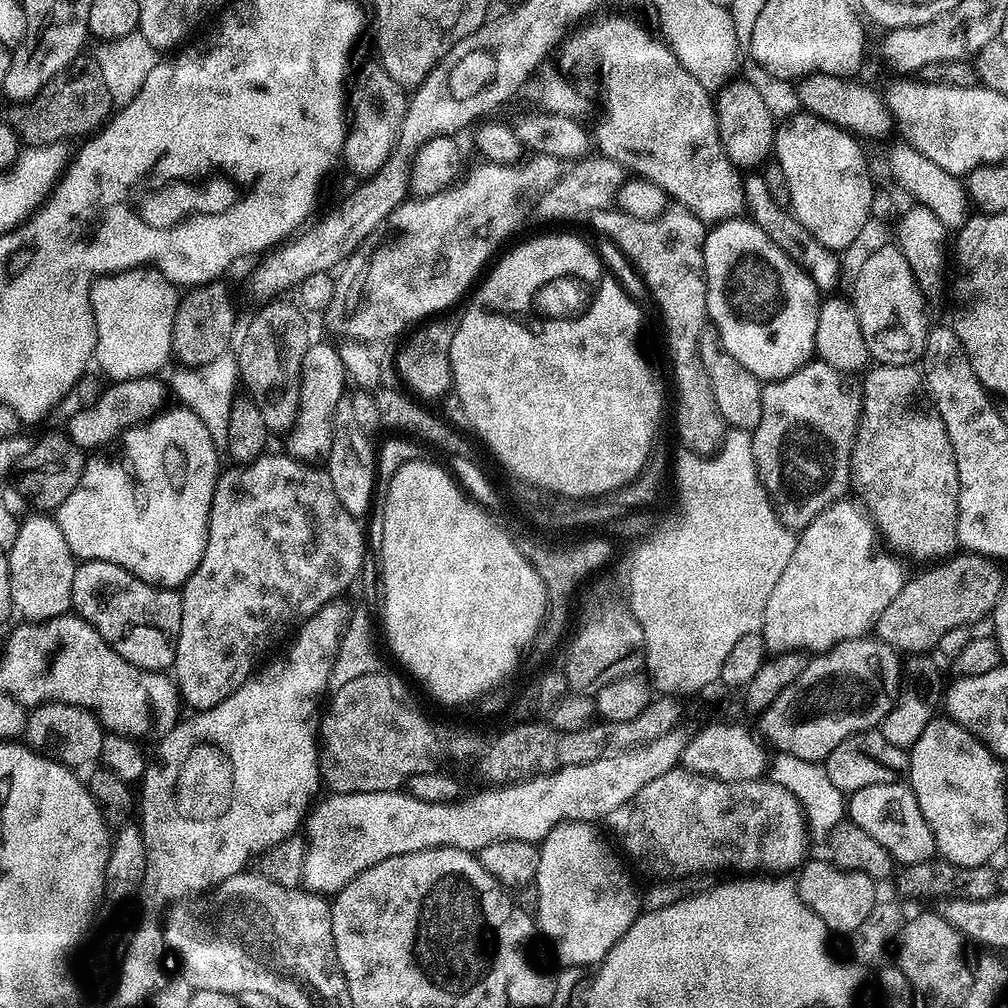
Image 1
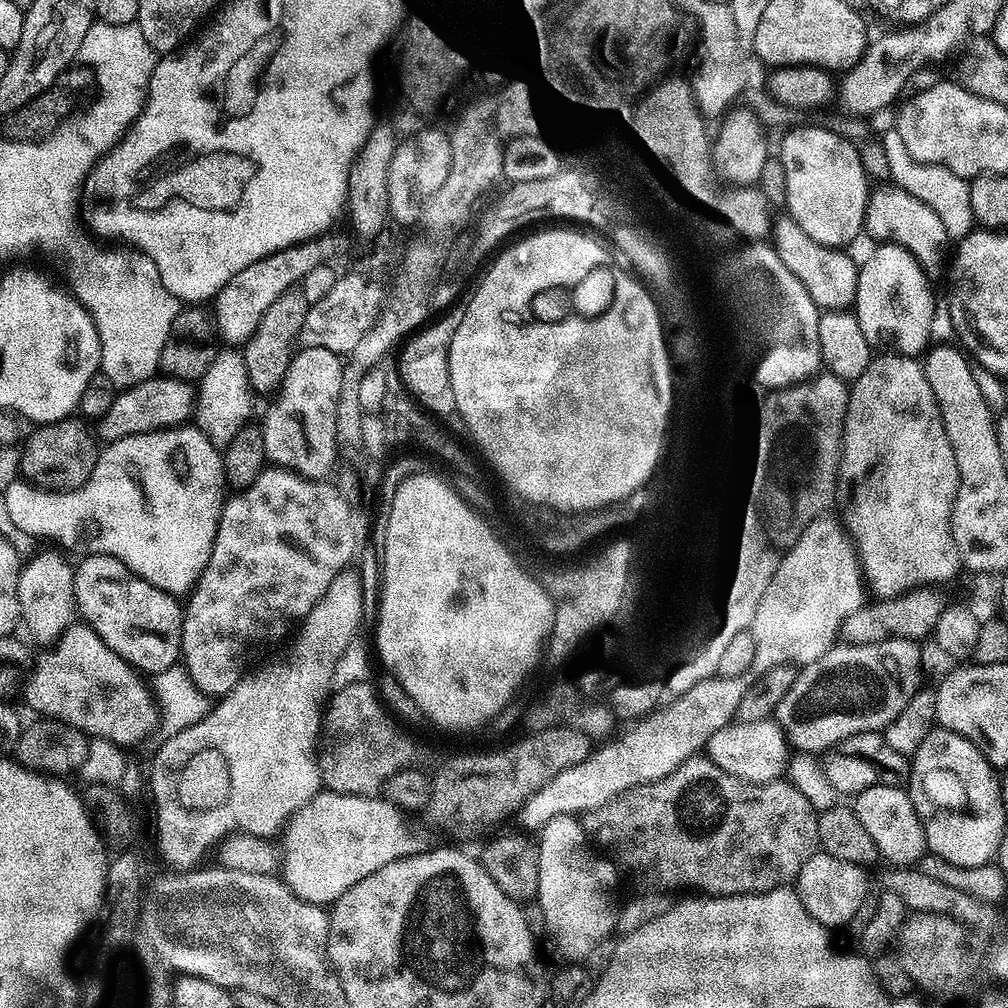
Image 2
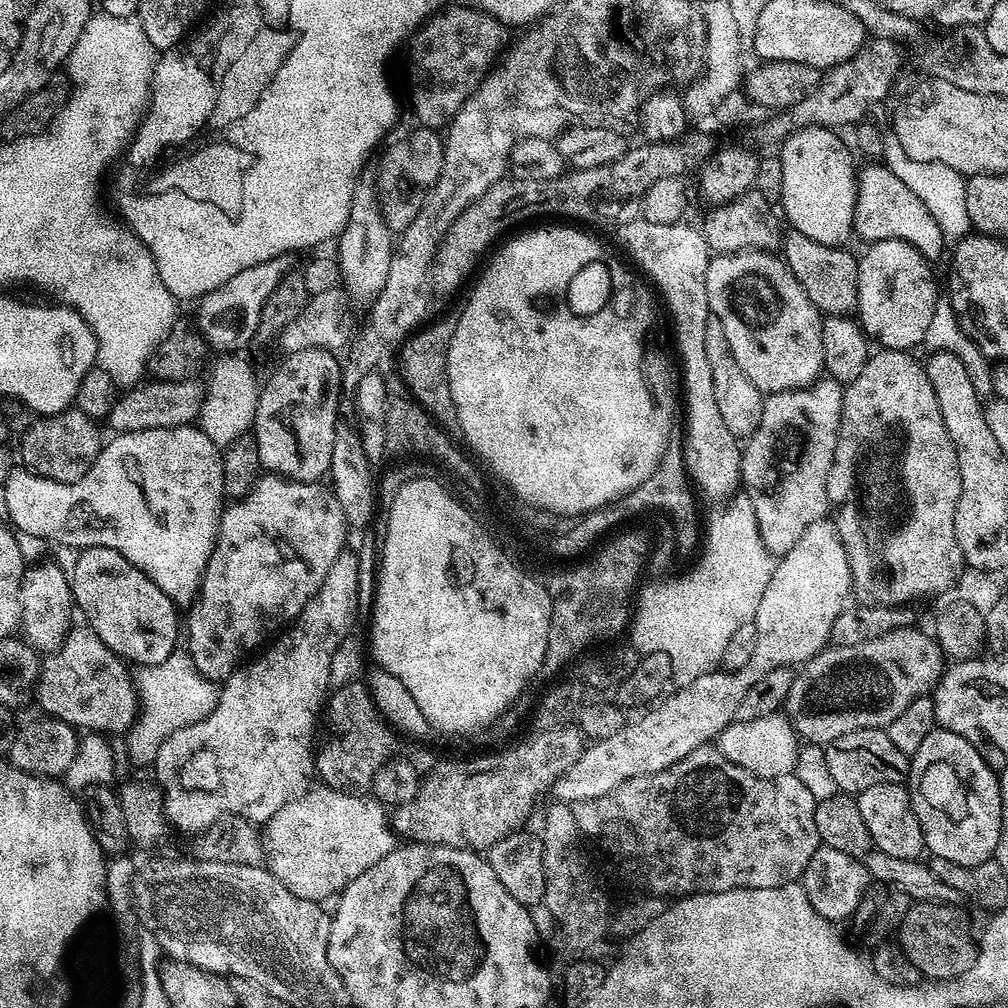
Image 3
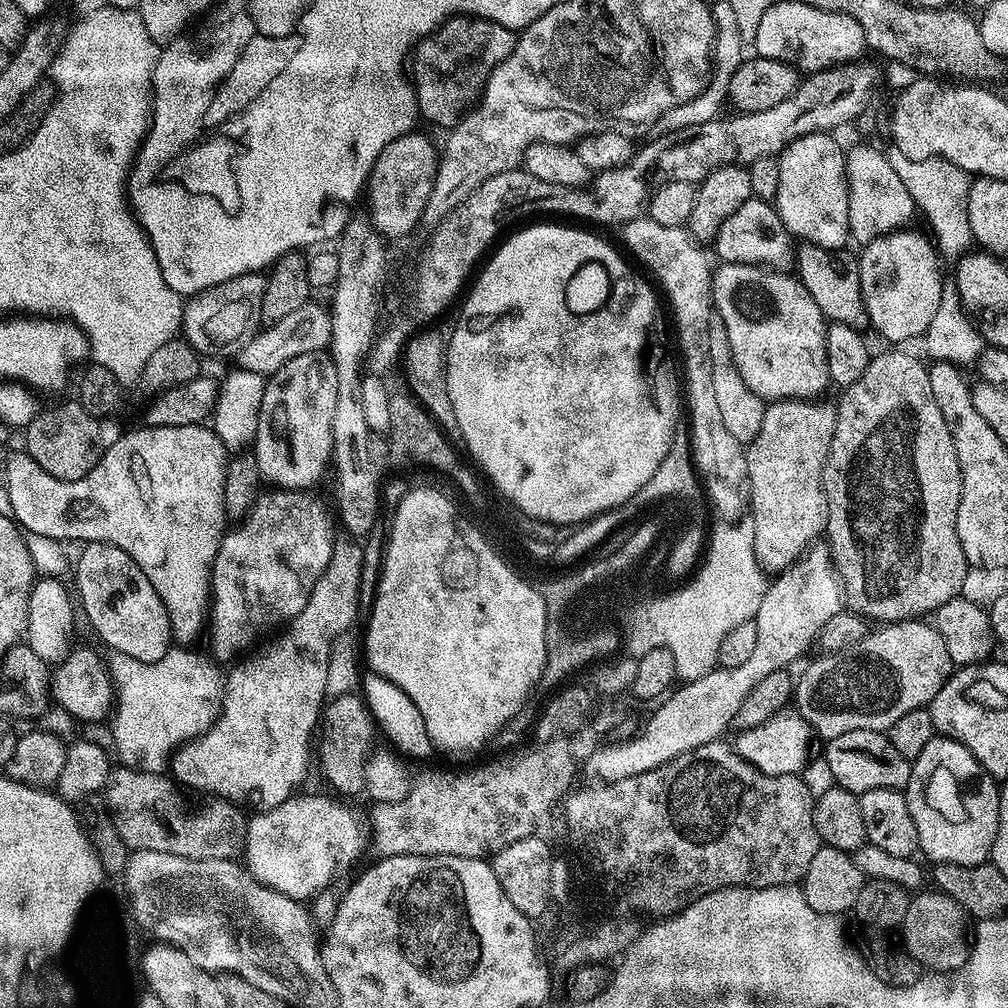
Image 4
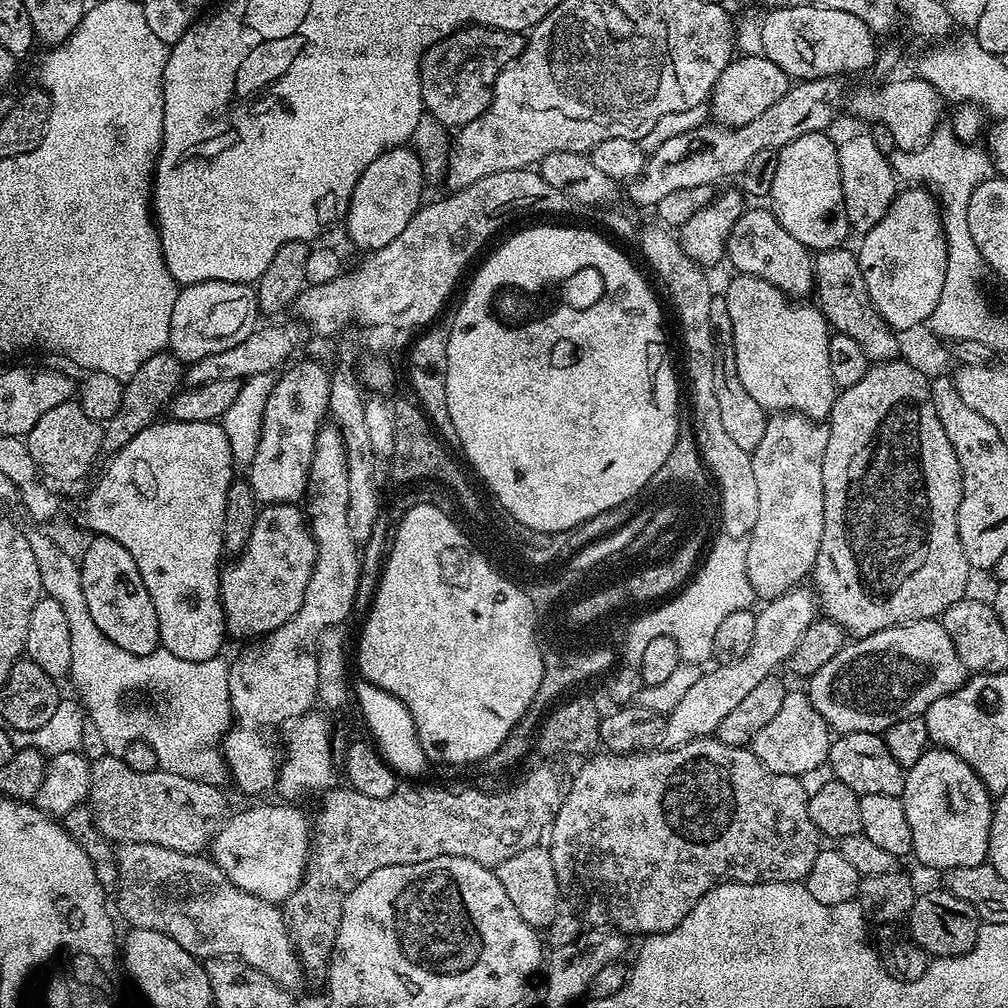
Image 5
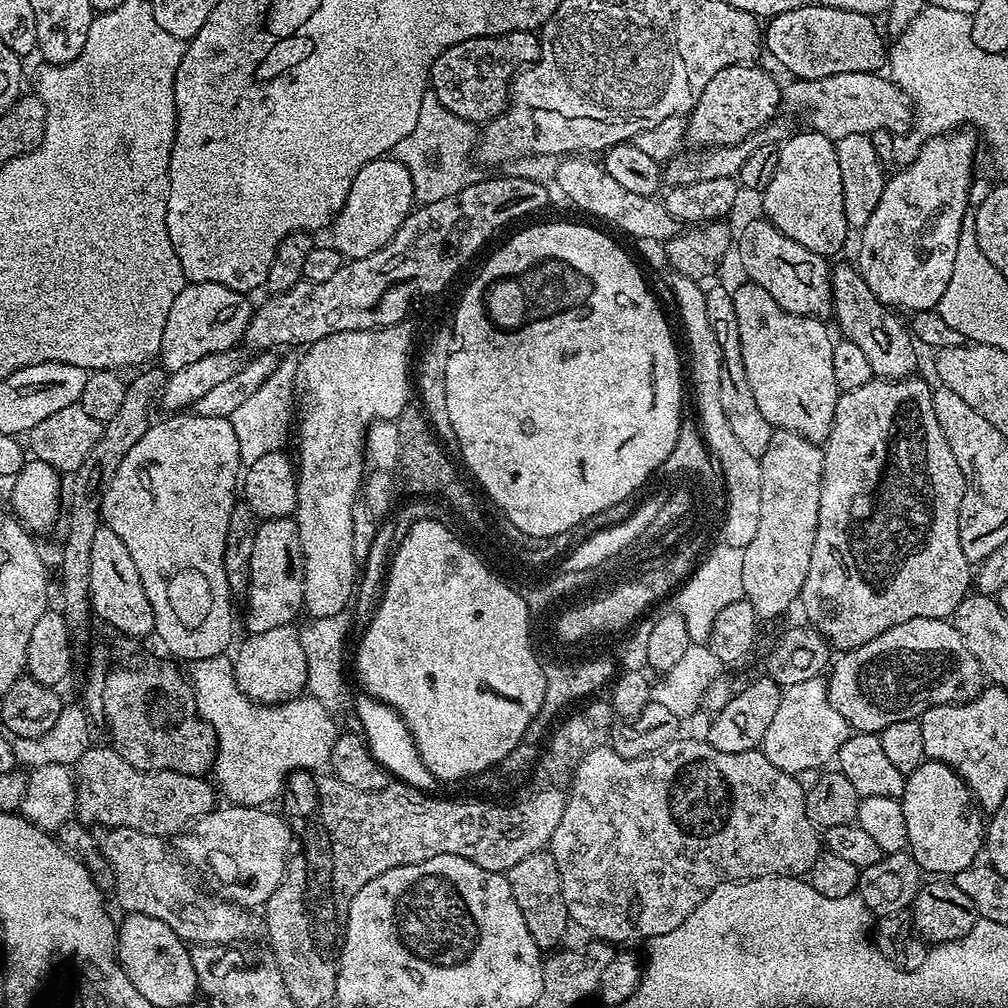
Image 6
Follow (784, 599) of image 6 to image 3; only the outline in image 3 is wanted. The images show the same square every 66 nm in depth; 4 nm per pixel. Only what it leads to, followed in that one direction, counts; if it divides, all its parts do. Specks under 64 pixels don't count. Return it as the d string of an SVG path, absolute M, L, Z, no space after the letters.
M821 378L806 388L771 393L764 401L758 430L743 445L742 488L757 519L762 546L773 558L794 550L806 530L829 515L826 478L838 442L843 397L844 388L831 378Z

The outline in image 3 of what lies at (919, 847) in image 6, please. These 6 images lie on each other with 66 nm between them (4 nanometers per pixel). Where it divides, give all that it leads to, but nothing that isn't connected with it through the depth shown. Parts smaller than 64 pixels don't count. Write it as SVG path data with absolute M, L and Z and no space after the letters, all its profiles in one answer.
M935 727L930 734L926 734L922 746L918 746L918 750L910 757L912 761L912 770L910 773L910 783L907 785L910 794L910 802L914 814L918 818L918 826L922 826L922 834L924 835L924 847L932 856L938 858L946 858L946 862L958 862L958 866L978 866L982 862L993 859L998 846L998 838L1002 834L1002 794L1000 793L999 775L984 761L982 754L970 742L966 742L966 738L962 738L958 734L954 734L950 730L942 727Z

